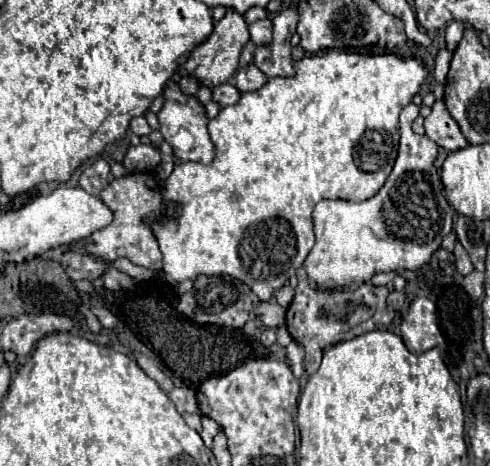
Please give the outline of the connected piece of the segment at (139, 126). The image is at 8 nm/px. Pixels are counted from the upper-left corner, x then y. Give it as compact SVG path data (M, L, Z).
M134 117L134 119L130 121L130 129L132 129L136 135L140 135L140 137L152 133L152 129L150 129L150 125L146 123L144 117Z

